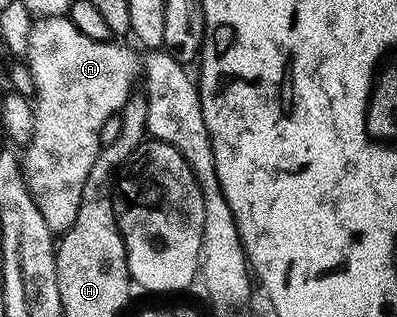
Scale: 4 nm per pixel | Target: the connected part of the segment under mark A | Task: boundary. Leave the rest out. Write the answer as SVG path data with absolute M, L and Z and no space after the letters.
M36 17L31 23L25 65L31 70L35 94L33 97L33 136L22 151L23 179L29 192L45 216L52 232L67 230L77 220L79 205L87 187L88 176L99 155L101 126L123 109L127 98L136 89L135 77L139 74L139 58L127 46L118 46L118 41L98 42L89 40L70 20L70 17Z

